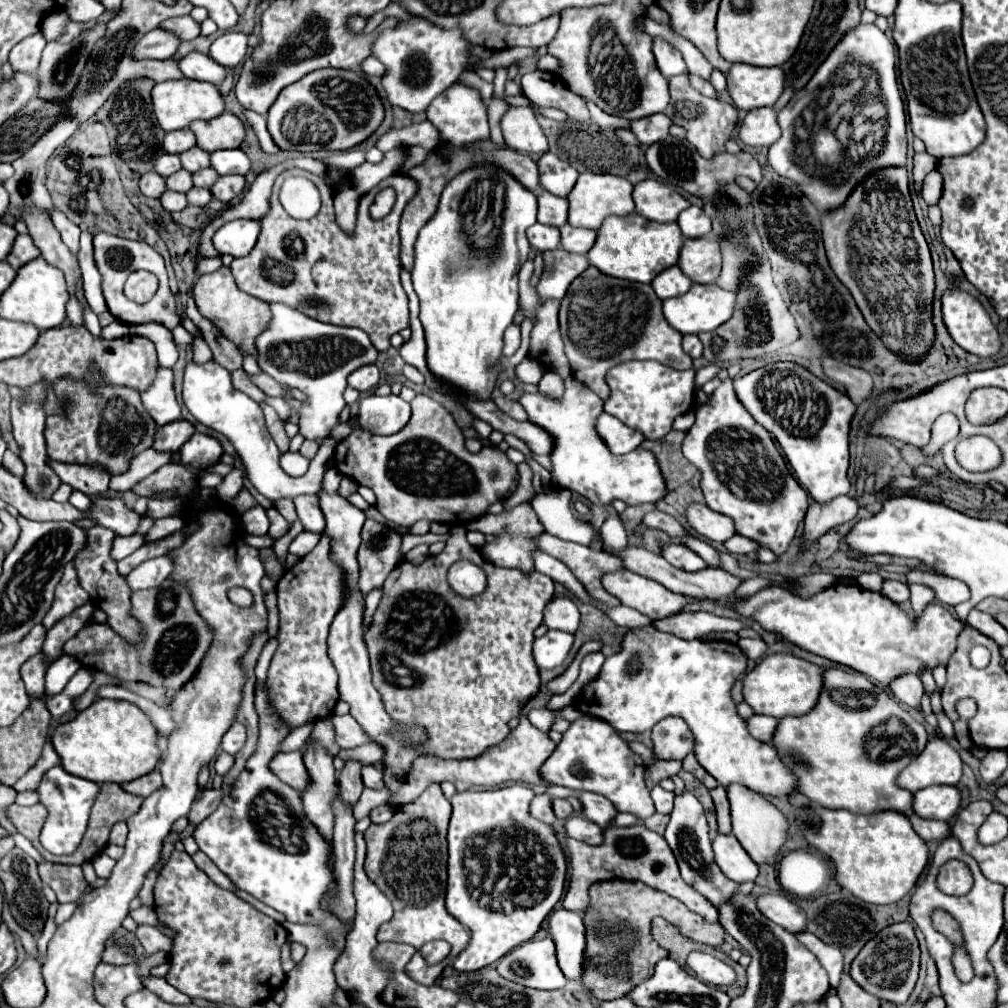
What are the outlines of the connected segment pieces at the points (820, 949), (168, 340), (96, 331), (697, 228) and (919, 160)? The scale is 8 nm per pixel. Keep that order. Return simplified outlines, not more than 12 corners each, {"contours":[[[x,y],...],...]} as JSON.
{"contours":[[[810,932],[796,938],[824,966],[836,988],[842,974],[840,950],[824,944]],[[156,322],[138,324],[132,334],[154,342],[160,366],[172,368],[178,348],[172,332]],[[82,288],[78,292],[84,306],[86,328],[94,338],[102,338],[102,326],[98,324],[98,316],[90,310],[84,300]],[[698,206],[678,216],[686,238],[702,238],[712,230],[710,218]],[[928,152],[914,154],[914,184],[920,186],[926,174],[936,168]]]}

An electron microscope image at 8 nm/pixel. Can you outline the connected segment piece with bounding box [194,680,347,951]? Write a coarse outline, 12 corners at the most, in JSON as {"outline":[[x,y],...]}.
{"outline":[[256,686],[256,752],[196,844],[289,922],[320,910],[328,842],[268,762],[290,728]]}

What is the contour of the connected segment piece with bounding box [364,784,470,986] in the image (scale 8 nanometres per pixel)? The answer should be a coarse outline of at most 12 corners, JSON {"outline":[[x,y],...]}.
{"outline":[[438,784],[366,832],[364,870],[394,916],[378,940],[450,954],[406,972],[426,986],[468,946],[446,912],[450,802]]}

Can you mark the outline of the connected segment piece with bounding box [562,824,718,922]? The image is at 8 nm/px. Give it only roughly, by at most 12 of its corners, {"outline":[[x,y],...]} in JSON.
{"outline":[[610,826],[598,846],[566,838],[566,910],[586,910],[592,882],[640,880],[718,922],[680,878],[666,840]]}

